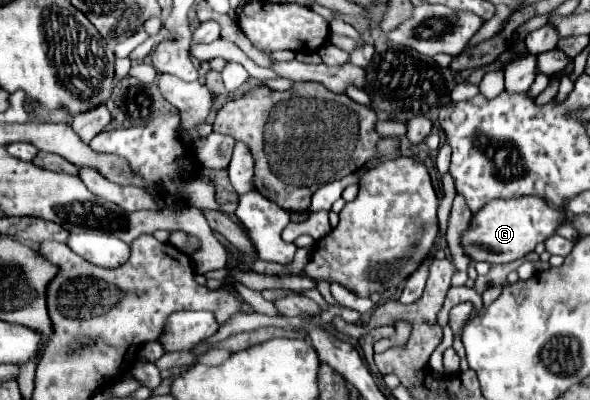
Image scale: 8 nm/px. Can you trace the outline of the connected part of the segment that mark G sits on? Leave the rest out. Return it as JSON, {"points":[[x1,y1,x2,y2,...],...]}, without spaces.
{"points":[[521,196,511,200,491,200,481,212,473,214,473,222,463,234,463,248,471,260,505,264,533,252,539,242,551,238,559,226,567,224,567,214,537,196]]}

